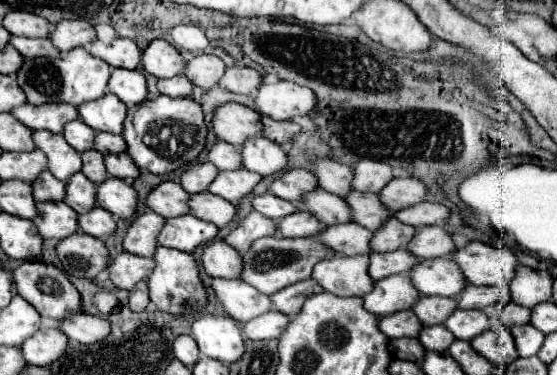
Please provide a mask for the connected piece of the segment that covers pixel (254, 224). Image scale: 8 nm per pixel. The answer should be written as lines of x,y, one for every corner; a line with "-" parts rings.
251,211
247,217
241,219
241,223
237,223
223,237
223,241
229,243
231,247
235,247
239,253
245,253
255,239
265,237
265,235
273,235
273,233
275,233
275,223
267,217
263,217
261,213

